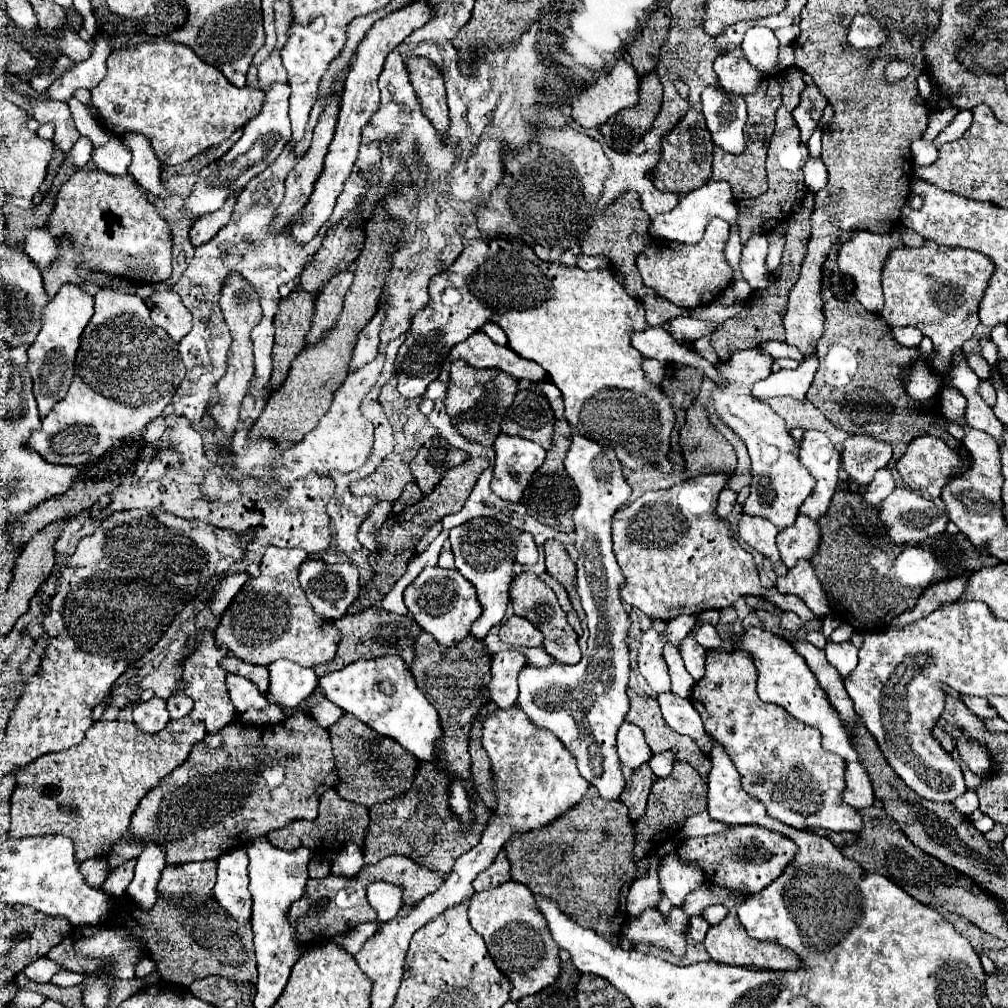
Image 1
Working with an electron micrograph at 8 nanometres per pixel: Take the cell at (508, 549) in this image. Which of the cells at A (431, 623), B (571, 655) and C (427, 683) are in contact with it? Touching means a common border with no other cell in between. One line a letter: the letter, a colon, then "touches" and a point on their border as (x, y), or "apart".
A: touches (476, 596)
B: touches (509, 589)
C: touches (477, 636)

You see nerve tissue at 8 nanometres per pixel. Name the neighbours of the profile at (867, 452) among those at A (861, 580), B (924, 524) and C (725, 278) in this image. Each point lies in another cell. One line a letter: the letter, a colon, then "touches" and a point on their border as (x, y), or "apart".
A: touches (855, 482)
B: apart
C: apart

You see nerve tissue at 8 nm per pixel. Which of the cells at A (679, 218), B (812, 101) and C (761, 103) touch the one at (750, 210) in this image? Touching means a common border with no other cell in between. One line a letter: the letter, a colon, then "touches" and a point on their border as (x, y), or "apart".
A: touches (738, 223)
B: touches (795, 120)
C: touches (768, 145)

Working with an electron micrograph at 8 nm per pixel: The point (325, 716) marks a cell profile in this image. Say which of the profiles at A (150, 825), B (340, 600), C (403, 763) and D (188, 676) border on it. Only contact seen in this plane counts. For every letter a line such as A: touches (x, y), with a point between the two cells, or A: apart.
A: touches (315, 720)
B: apart
C: touches (335, 722)
D: apart

